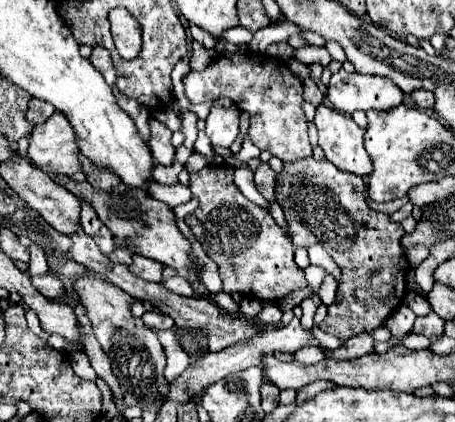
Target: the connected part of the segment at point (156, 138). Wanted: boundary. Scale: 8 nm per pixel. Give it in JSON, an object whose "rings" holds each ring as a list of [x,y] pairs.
{"rings":[[[151,119],[151,153],[153,153],[153,159],[159,163],[159,165],[173,165],[175,161],[175,147],[171,145],[171,131],[159,123],[157,119]]]}

